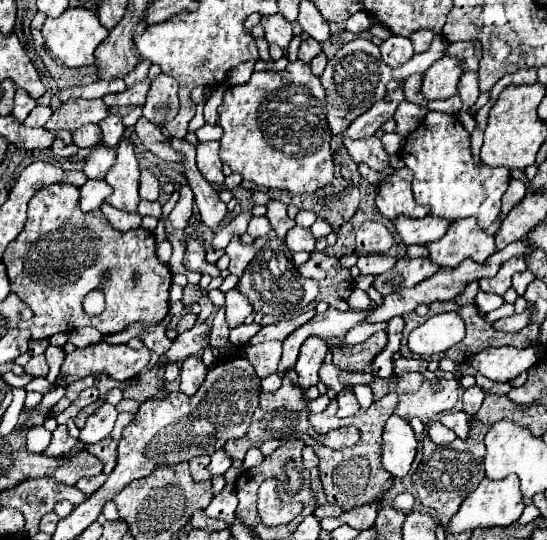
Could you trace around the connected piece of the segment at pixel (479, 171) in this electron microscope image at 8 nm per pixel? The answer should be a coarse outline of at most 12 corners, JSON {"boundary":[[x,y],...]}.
{"boundary":[[429,111],[402,159],[420,205],[500,213],[510,169],[476,165],[456,115]]}

